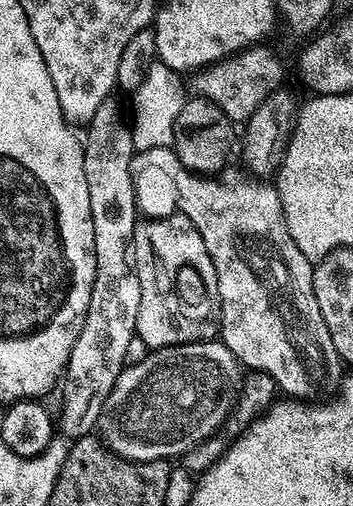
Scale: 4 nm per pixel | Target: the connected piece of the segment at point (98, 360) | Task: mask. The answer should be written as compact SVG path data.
M110 96L103 100L103 104L99 104L99 108L95 108L95 116L90 118L87 123L89 135L84 135L83 145L85 147L85 159L83 160L83 172L87 176L87 193L91 195L91 224L95 224L95 284L91 288L91 304L87 308L85 317L81 320L81 331L75 340L75 344L71 348L71 356L69 357L69 364L67 367L67 375L69 374L69 383L65 386L65 399L61 402L61 418L59 414L59 426L61 426L64 435L76 440L84 436L84 434L91 434L97 430L97 421L101 418L101 409L107 400L107 396L111 396L111 388L115 388L115 380L121 375L122 370L127 365L129 356L129 345L131 340L137 333L137 317L139 316L139 276L137 275L137 265L135 264L135 252L133 251L133 233L139 221L139 211L137 208L137 197L135 196L135 188L133 187L133 173L131 172L131 164L135 157L133 148L133 131L127 125L127 118L121 115L121 110L117 107L116 97Z

